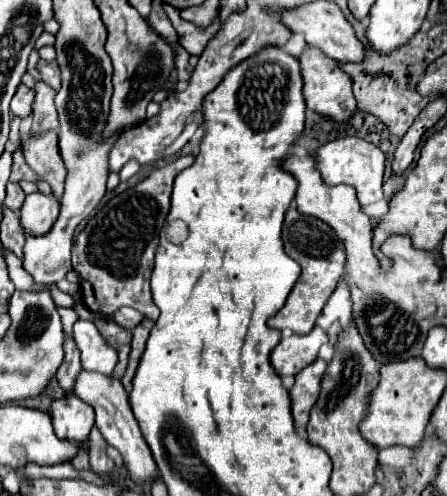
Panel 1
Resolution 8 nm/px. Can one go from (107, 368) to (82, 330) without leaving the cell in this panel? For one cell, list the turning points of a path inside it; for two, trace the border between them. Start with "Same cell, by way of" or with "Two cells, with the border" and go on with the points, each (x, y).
Same cell, by way of (83, 339)

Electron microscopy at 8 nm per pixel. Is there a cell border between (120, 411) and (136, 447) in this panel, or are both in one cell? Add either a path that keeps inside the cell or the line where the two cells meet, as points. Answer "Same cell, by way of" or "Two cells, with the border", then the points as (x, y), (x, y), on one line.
Same cell, by way of (130, 437)

